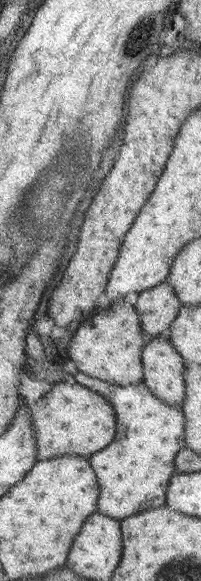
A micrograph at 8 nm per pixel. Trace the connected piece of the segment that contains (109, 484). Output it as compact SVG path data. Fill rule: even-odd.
M64 361L62 366L64 372L72 374L82 386L105 398L115 411L117 424L114 440L88 458L99 488L98 512L121 521L148 509L164 506L169 480L176 474L176 453L185 447L182 407L162 402L142 382L116 386L80 372L74 361Z

